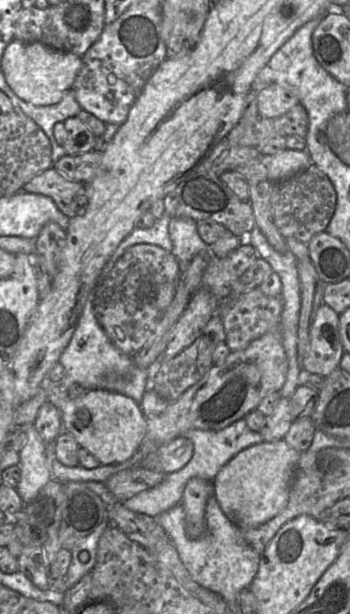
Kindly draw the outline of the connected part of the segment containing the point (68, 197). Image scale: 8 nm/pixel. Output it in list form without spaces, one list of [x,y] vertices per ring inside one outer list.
[[[53,167],[33,177],[23,191],[51,198],[69,218],[84,214],[88,204],[85,184],[65,178]]]

